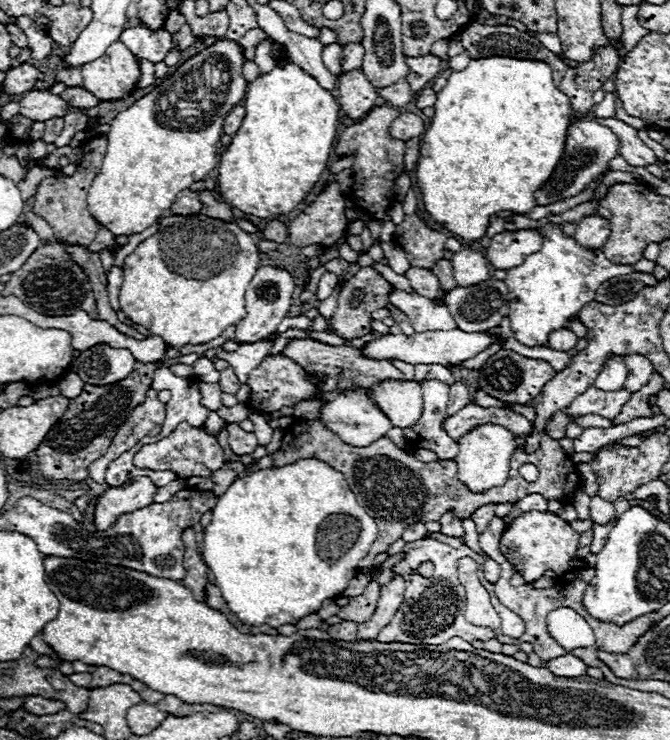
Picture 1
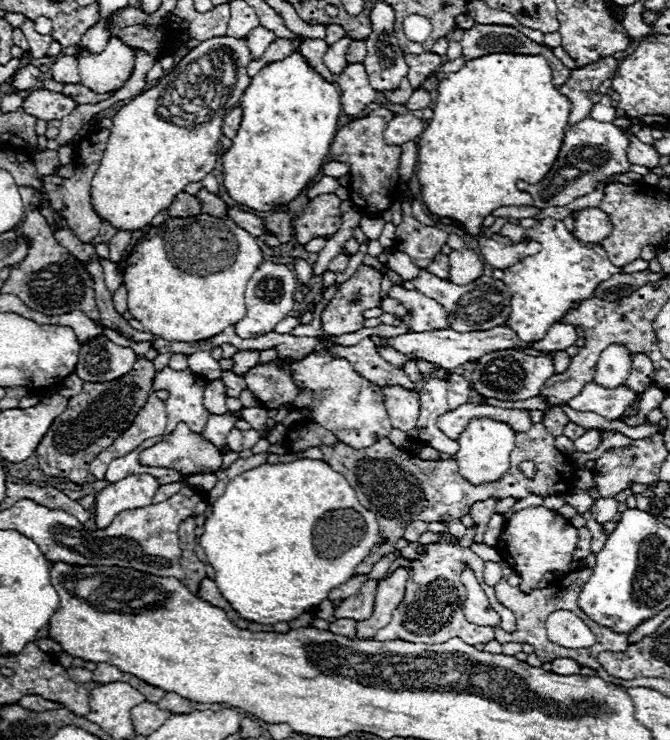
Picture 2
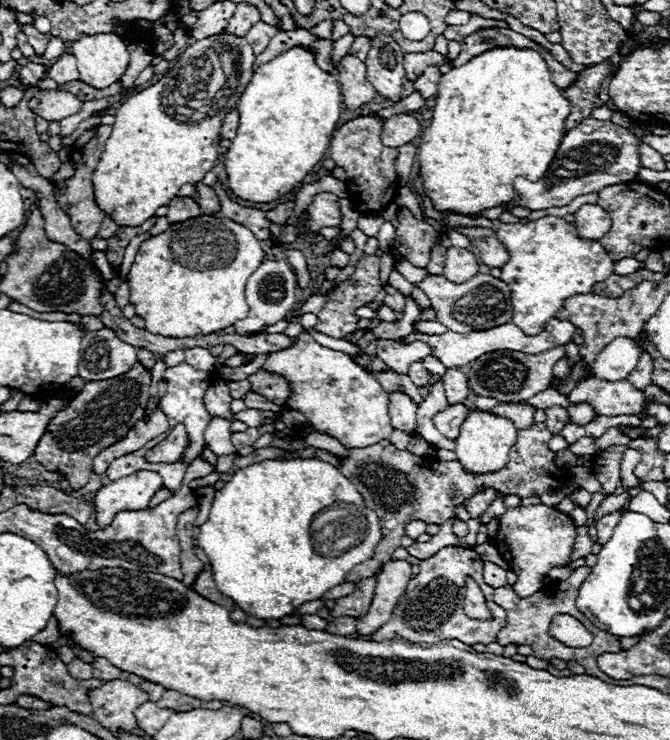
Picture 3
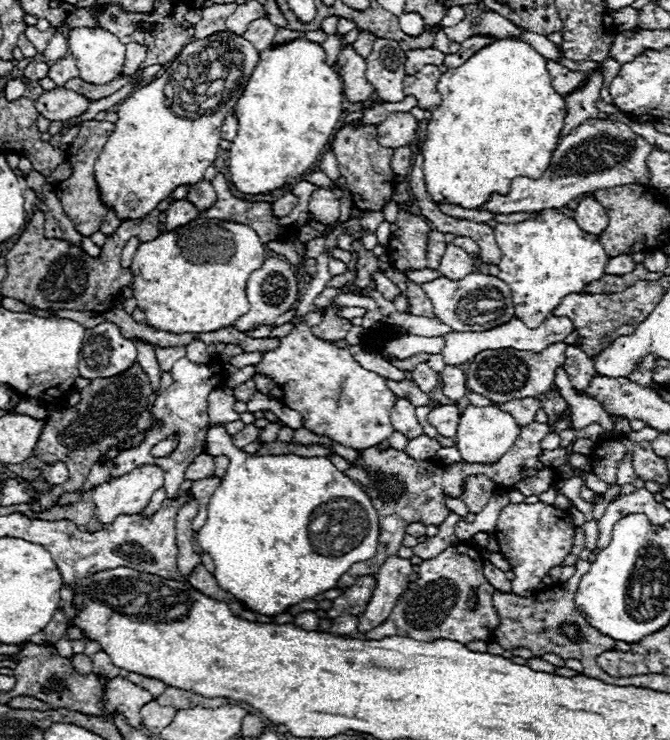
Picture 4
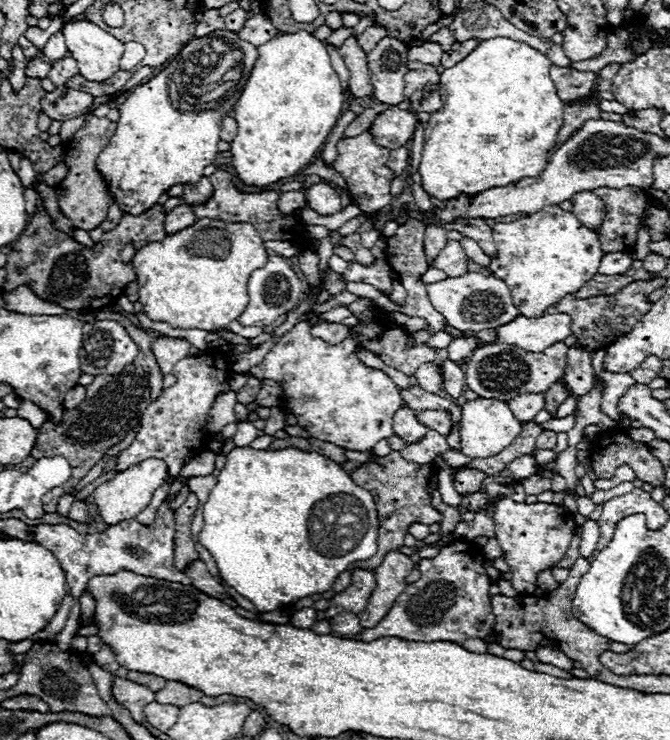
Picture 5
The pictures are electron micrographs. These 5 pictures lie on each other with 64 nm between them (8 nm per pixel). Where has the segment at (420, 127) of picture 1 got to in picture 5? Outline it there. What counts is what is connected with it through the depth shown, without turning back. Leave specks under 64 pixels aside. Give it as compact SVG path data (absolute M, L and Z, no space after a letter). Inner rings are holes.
M390 108L382 116L378 116L378 120L370 126L370 132L376 144L396 150L400 146L406 146L412 140L416 124L418 120L412 112Z

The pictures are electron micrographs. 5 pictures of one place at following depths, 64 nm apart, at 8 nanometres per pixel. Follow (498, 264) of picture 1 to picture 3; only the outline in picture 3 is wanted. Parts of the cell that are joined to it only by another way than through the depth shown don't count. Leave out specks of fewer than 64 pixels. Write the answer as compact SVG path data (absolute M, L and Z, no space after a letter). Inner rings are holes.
M454 228L466 236L470 236L478 248L480 260L486 266L502 268L508 262L508 250L506 246L496 238L494 230L490 228Z

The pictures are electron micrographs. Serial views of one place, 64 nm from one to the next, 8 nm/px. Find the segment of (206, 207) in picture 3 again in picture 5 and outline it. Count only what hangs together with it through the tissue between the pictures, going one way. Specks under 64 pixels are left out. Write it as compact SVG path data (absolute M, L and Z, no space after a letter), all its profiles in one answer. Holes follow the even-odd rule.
M204 176L196 184L184 184L184 196L182 198L184 198L184 202L188 202L192 206L208 202L212 198L212 184L210 184L210 180Z

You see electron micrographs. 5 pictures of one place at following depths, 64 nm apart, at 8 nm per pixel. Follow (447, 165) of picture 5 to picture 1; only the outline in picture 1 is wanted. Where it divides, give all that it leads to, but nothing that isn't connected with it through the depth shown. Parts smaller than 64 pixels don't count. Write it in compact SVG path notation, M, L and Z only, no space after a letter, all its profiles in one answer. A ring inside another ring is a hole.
M492 56L492 58L478 58L472 60L464 70L460 72L452 72L448 84L438 92L438 100L434 104L434 116L432 116L432 124L430 128L424 132L422 136L422 148L420 148L420 158L416 162L416 184L422 190L422 200L426 206L426 212L430 214L430 218L444 226L448 232L454 232L456 236L464 238L466 242L478 242L484 234L486 228L490 226L490 216L498 214L502 210L512 210L516 214L528 214L534 206L534 192L548 182L550 174L554 172L556 164L562 158L564 146L566 146L566 134L570 128L570 116L572 116L572 106L570 100L564 92L558 90L558 86L552 80L552 70L548 64L538 62L538 60L516 60L516 58L500 58L500 56Z

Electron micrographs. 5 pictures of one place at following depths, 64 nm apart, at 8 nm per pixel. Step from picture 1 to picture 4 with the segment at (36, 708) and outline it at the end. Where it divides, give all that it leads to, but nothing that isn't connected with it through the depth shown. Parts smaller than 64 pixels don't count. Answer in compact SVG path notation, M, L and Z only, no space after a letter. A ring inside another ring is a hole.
M16 696L8 702L8 706L12 706L12 708L50 708L46 702L32 698L32 696Z

